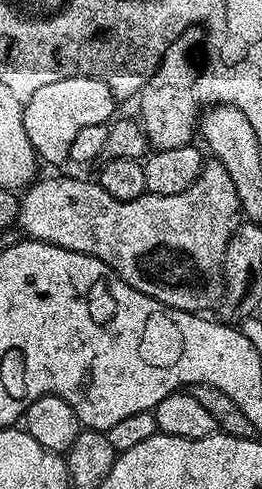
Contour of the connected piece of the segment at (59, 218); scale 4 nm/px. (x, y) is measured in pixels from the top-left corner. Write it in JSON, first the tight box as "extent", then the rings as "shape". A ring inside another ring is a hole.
{"extent":[16,162,243,313],"shape":[[[206,162],[197,181],[178,195],[146,193],[135,201],[115,201],[111,193],[103,193],[96,181],[88,183],[69,175],[38,178],[24,195],[17,209],[16,222],[22,236],[95,257],[106,263],[124,283],[139,289],[139,293],[147,293],[147,297],[155,297],[155,301],[180,311],[205,313],[208,307],[222,302],[225,250],[243,216],[235,181],[231,181],[231,173],[227,173],[221,163]]]}

